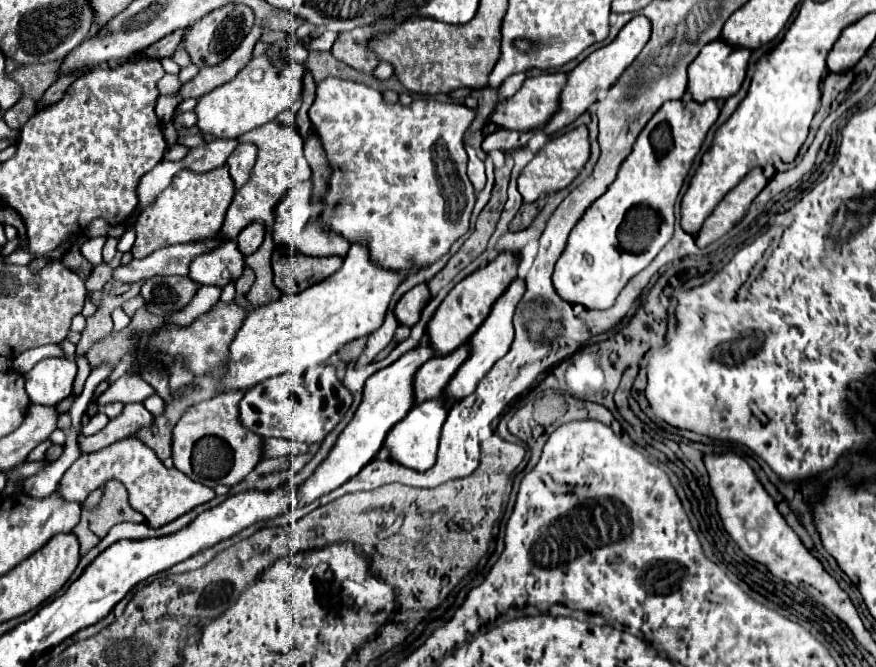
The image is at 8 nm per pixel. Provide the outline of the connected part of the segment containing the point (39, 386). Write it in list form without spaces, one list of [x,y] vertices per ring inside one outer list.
[[[68,358],[40,360],[26,376],[24,386],[30,396],[30,404],[56,406],[60,400],[72,394],[72,382],[76,378],[76,362]]]

